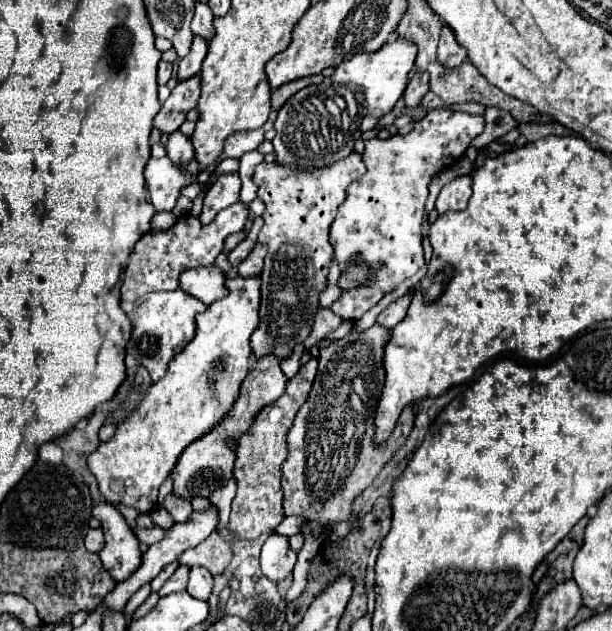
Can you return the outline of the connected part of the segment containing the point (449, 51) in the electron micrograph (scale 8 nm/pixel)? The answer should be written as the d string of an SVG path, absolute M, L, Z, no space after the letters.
M442 26L442 36L440 36L440 42L438 42L438 60L440 64L448 66L448 68L454 68L458 64L462 64L466 60L466 50L456 42L456 36L454 36L454 30L450 30L450 26Z

